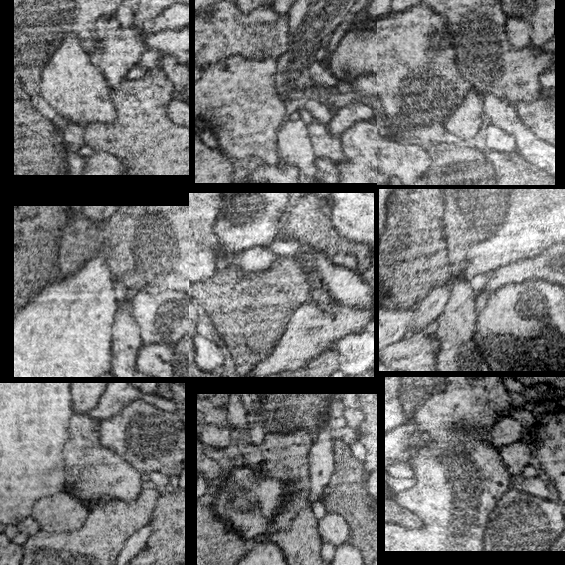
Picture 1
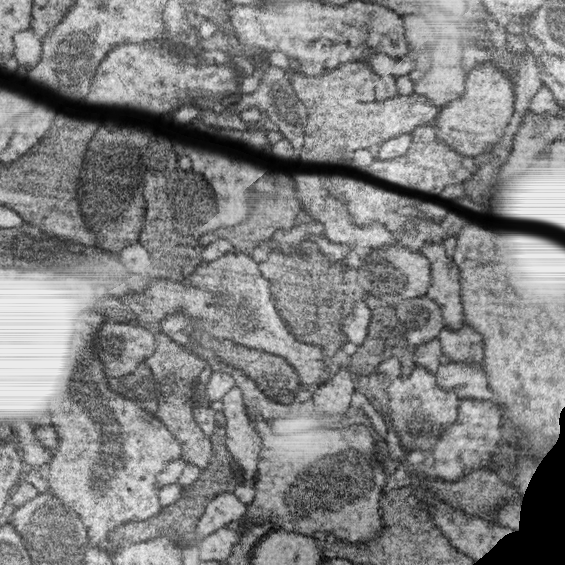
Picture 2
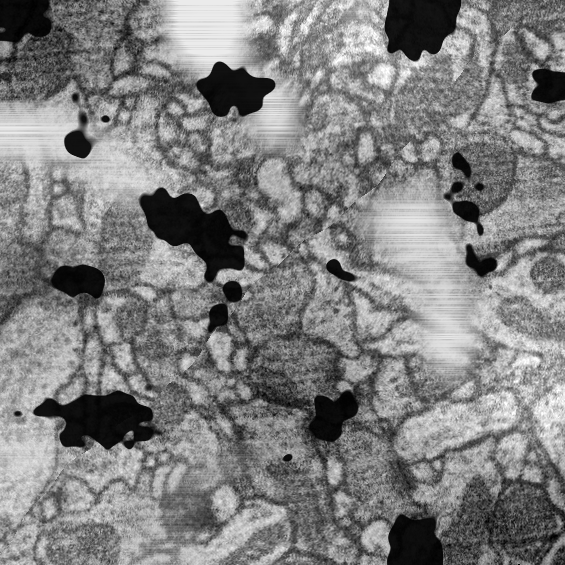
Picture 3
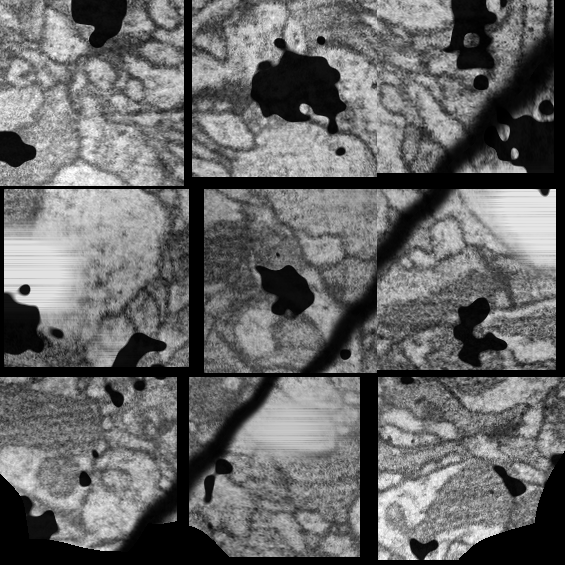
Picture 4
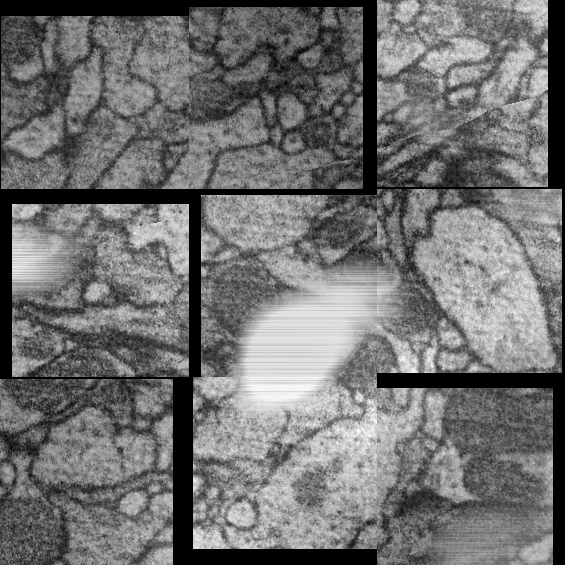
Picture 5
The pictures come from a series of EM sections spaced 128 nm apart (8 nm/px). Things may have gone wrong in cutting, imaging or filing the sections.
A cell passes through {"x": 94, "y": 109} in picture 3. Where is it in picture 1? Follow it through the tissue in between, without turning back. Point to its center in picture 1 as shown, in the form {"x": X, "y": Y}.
{"x": 119, "y": 52}

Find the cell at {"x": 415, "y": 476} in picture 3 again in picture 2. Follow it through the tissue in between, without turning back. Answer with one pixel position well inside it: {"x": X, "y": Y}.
{"x": 168, "y": 475}

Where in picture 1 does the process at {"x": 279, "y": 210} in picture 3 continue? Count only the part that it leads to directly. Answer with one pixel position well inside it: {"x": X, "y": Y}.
{"x": 296, "y": 148}

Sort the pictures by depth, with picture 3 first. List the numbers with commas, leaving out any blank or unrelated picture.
3, 1, 2, 5, 4

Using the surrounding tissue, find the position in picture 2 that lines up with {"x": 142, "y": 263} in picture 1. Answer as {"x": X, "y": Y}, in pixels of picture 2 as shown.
{"x": 424, "y": 240}

